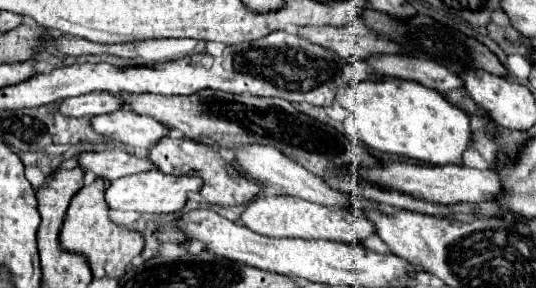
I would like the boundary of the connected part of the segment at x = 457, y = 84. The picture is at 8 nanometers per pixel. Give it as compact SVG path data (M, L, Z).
M393 54L393 56L373 56L373 60L367 60L381 72L383 76L401 78L401 80L415 80L427 88L433 88L441 94L447 94L449 90L463 88L463 80L449 72L445 66L433 62L433 60L421 60L405 54Z

